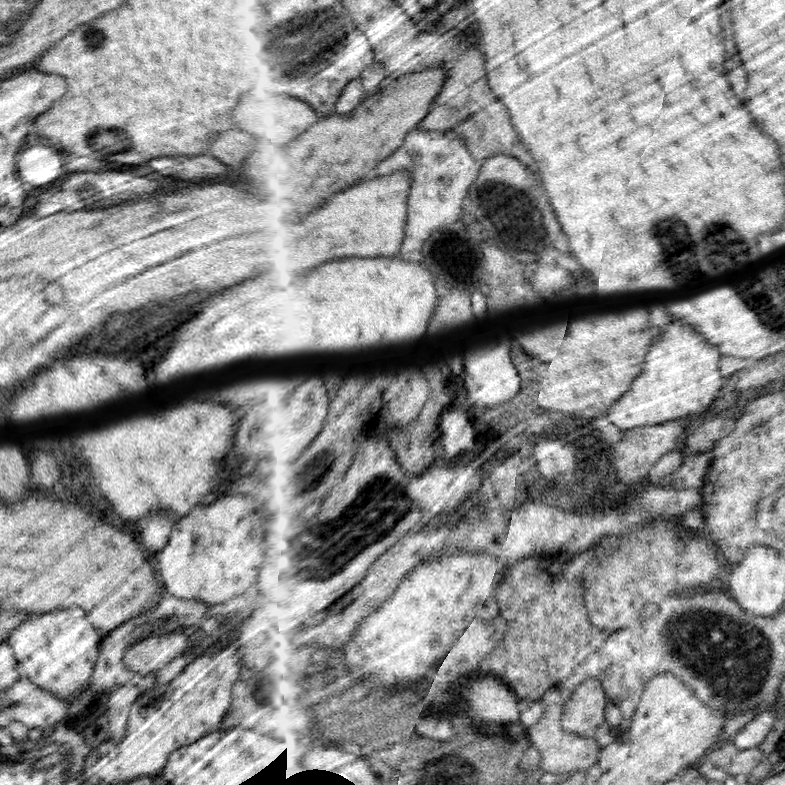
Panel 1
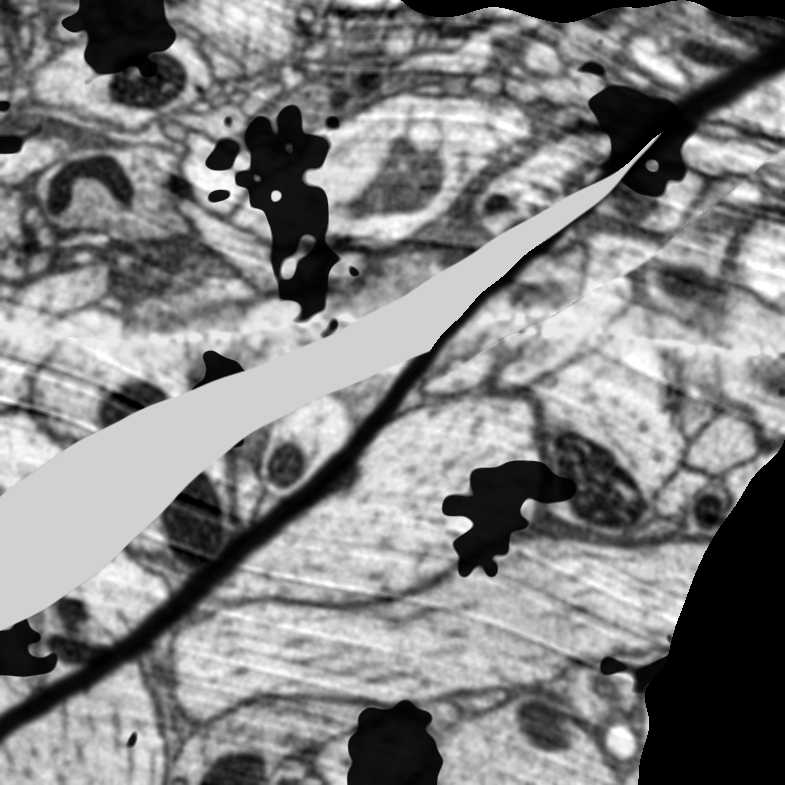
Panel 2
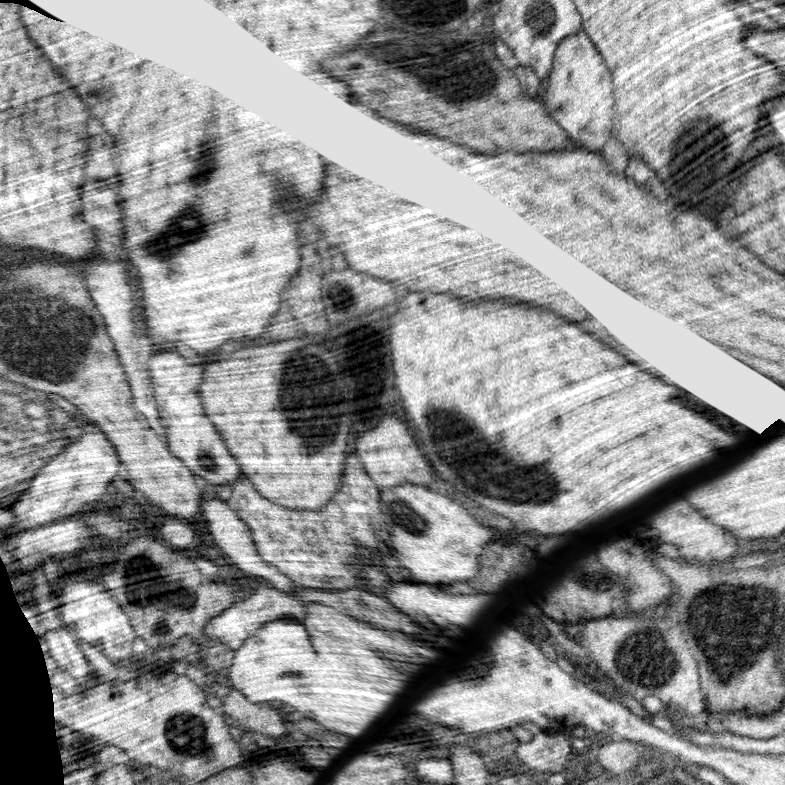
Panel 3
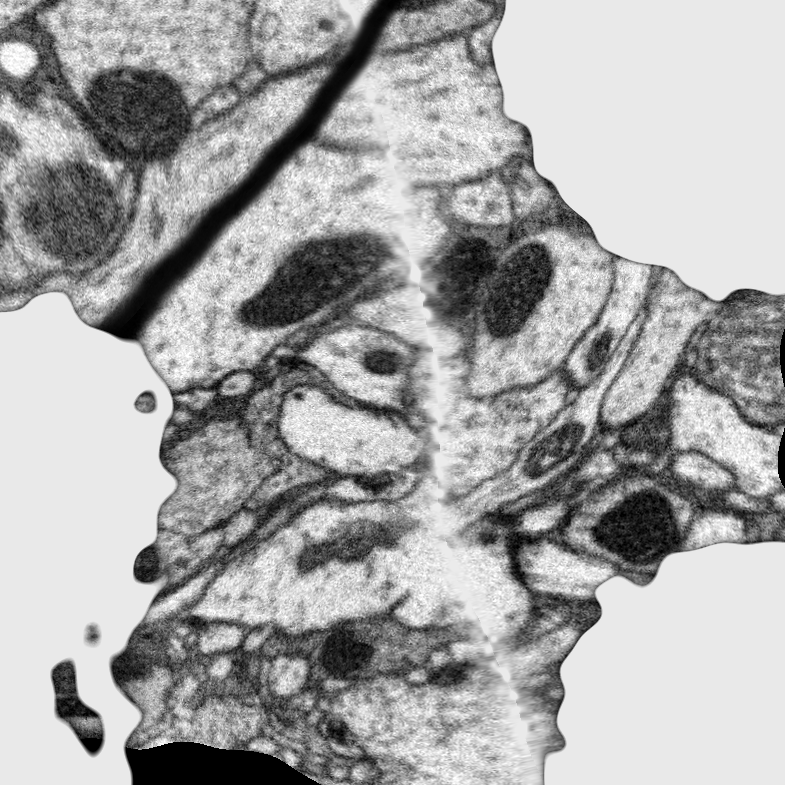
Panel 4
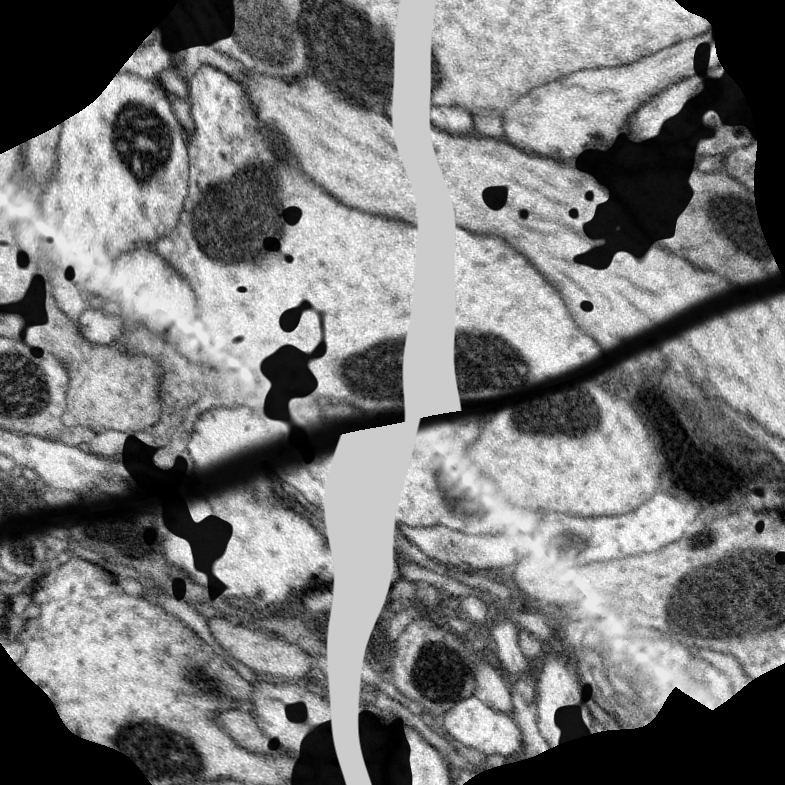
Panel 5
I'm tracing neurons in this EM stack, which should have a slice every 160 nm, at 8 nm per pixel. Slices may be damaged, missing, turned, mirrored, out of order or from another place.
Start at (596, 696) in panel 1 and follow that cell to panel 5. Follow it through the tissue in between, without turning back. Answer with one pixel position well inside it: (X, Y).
(273, 656)

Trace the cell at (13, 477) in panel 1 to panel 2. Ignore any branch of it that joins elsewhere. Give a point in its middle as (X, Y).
(727, 441)

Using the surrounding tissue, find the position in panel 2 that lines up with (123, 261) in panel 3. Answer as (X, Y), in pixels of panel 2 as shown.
(53, 639)

